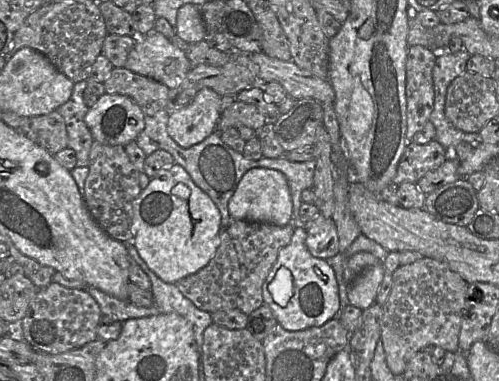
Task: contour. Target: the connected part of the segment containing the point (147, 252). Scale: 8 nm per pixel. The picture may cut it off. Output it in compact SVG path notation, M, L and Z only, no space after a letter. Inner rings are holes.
M176 162L151 178L133 204L132 244L147 267L170 284L209 263L220 244L220 229L218 207Z

